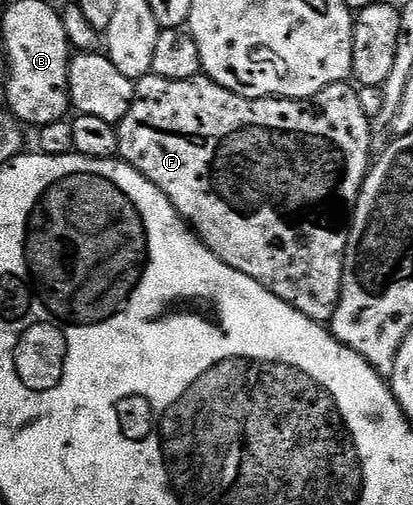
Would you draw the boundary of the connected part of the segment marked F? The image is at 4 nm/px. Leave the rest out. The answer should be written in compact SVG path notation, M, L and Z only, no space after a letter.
M150 73L136 80L133 104L127 117L123 117L120 123L116 124L116 130L117 155L124 162L130 163L139 173L143 173L147 181L155 184L169 198L174 209L182 219L191 224L202 243L211 253L215 253L215 257L219 257L219 261L259 281L259 285L275 293L275 297L290 303L296 311L303 313L308 319L313 319L322 325L332 320L341 296L341 278L349 240L349 228L353 225L353 211L361 196L361 186L365 183L365 176L369 174L371 166L369 146L372 145L375 137L371 119L363 111L358 88L352 82L331 85L317 95L312 95L310 99L248 99L223 89L223 85L219 85L204 73L190 79L164 79Z

